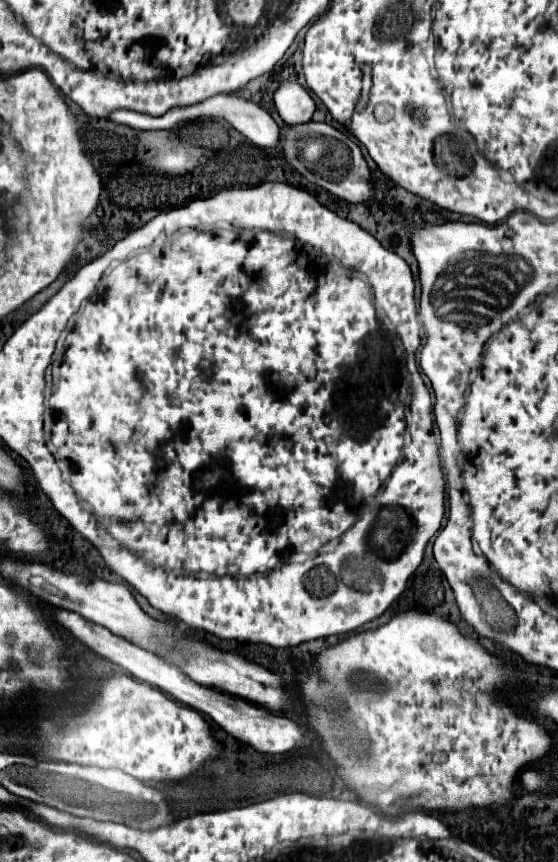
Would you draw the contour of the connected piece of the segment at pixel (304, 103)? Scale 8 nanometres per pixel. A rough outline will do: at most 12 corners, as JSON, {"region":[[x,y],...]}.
{"region":[[284,82],[274,94],[288,126],[310,122],[314,100],[298,82]]}

